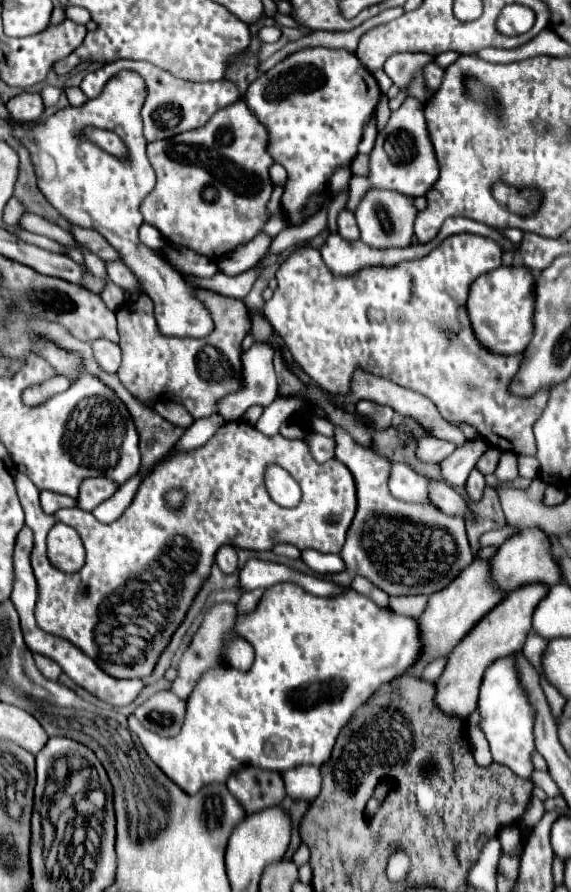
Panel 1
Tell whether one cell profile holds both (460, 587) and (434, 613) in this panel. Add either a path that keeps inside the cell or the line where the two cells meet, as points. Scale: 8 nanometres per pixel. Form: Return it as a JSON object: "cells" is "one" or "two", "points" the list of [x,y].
{"cells":"one","points":[[454,605]]}

